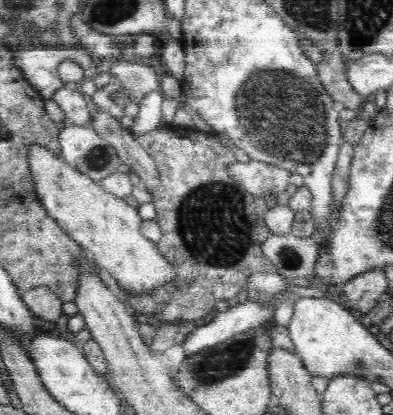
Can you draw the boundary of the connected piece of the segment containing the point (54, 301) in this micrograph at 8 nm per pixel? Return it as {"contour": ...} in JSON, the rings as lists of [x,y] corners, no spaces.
{"contour":[[[38,286],[22,292],[23,302],[31,308],[37,317],[55,322],[62,315],[63,300],[59,298],[49,287]]]}

